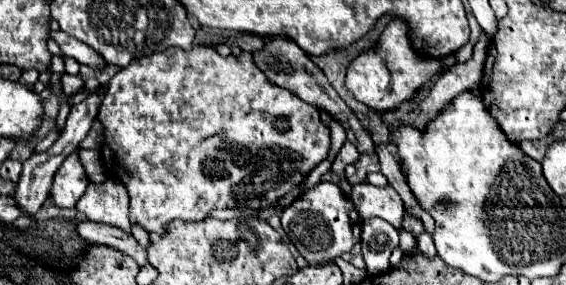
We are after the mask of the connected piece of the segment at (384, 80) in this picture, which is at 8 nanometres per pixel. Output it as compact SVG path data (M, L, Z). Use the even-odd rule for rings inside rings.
M392 17L380 39L372 49L362 51L346 67L346 87L348 91L370 109L392 109L402 101L408 101L420 85L424 85L438 69L440 61L428 61L414 53L410 45L409 29L402 17Z

